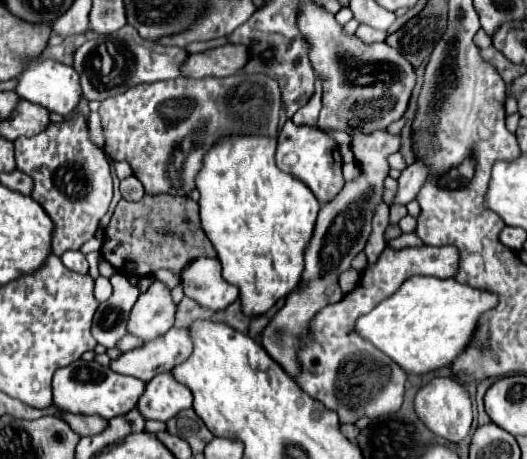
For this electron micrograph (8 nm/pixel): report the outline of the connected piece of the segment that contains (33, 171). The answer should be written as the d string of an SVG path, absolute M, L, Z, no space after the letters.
M74 115L64 123L50 123L46 131L34 137L20 137L16 145L16 165L34 179L32 199L38 201L54 221L54 255L80 249L94 237L100 219L112 201L112 175L106 153L96 147L88 135L84 117Z

